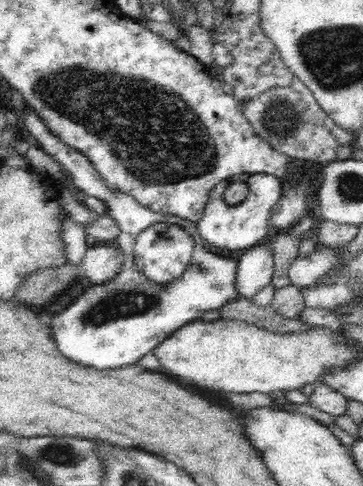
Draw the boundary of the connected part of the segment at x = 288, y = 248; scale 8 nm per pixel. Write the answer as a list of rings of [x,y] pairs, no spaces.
[[[277,234],[272,238],[273,261],[275,264],[271,284],[275,289],[290,283],[289,269],[291,263],[299,257],[299,243],[307,234],[302,236],[289,236],[289,234]]]

